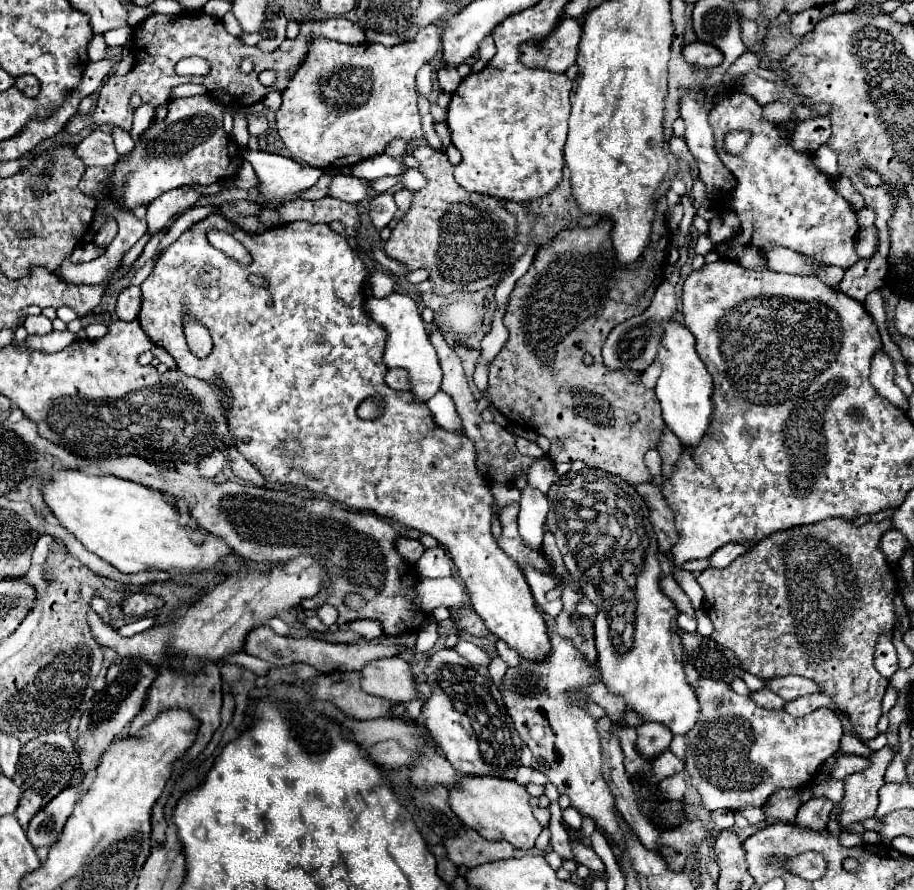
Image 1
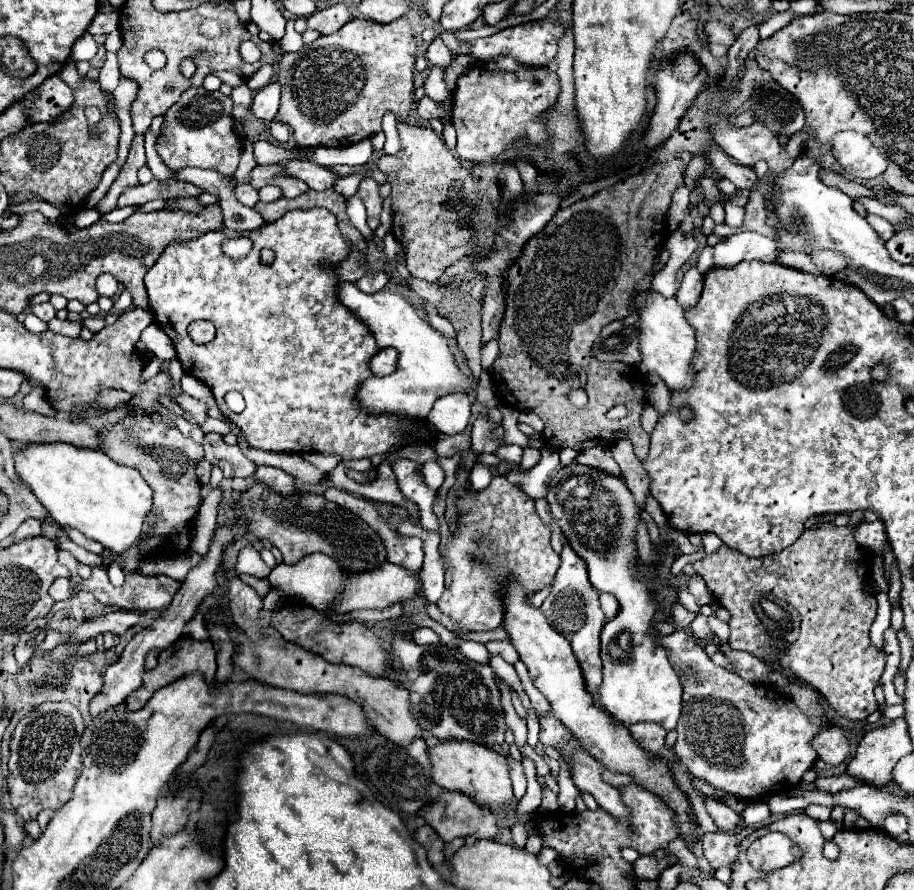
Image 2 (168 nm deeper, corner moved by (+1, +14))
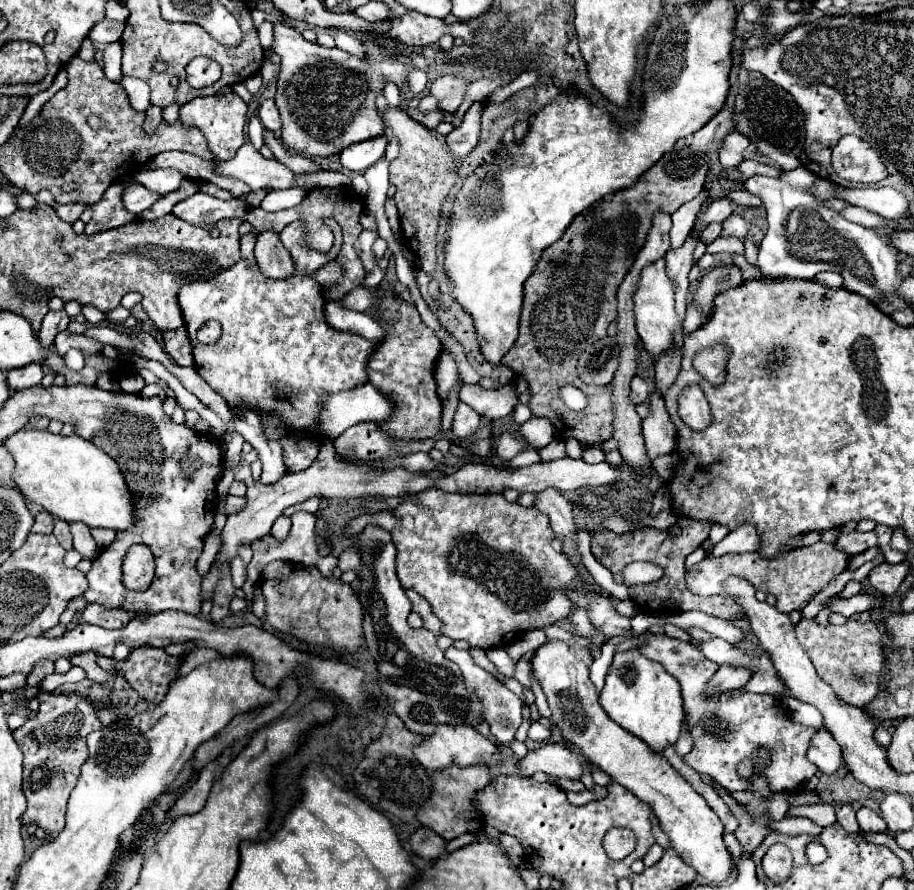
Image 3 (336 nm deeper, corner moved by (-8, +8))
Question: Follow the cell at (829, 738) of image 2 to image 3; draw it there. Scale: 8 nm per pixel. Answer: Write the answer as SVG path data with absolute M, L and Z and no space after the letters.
M817 731L811 739L811 745L807 749L807 759L817 765L821 773L833 775L843 765L843 755L839 743L833 739L827 731Z

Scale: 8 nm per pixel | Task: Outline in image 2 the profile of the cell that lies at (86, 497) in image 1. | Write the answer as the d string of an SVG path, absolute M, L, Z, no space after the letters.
M30 445L28 449L18 451L14 461L18 475L30 485L38 501L58 525L78 529L88 539L102 543L104 549L110 549L116 555L122 555L142 537L146 517L152 513L152 489L136 469L114 463L104 451L74 449L74 445Z

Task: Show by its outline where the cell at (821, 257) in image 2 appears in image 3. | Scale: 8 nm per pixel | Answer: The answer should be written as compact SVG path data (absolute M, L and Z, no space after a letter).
M823 271L815 277L817 283L825 285L825 287L841 287L843 285L843 277L839 273L831 273L831 271Z

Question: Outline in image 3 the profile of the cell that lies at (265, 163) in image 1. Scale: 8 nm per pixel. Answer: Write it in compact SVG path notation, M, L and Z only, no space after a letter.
M377 135L375 139L367 139L363 143L353 143L351 147L343 149L339 159L345 169L365 171L385 155L387 145L389 145L387 135Z

